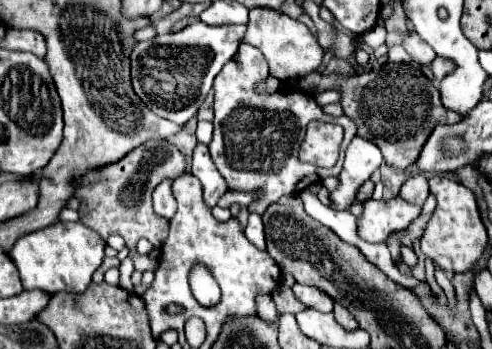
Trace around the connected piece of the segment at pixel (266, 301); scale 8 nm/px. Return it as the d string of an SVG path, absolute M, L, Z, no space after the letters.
M259 295L257 297L257 307L259 307L259 317L263 321L269 321L269 323L277 323L279 321L277 309L275 309L275 303L273 303L271 295Z

